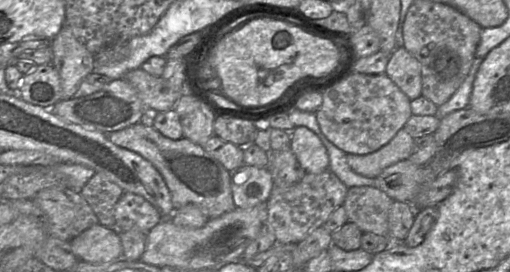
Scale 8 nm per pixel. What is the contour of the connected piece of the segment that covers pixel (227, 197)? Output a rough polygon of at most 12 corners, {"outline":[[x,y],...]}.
{"outline":[[139,122],[106,135],[162,175],[175,209],[235,209],[231,172]]}

